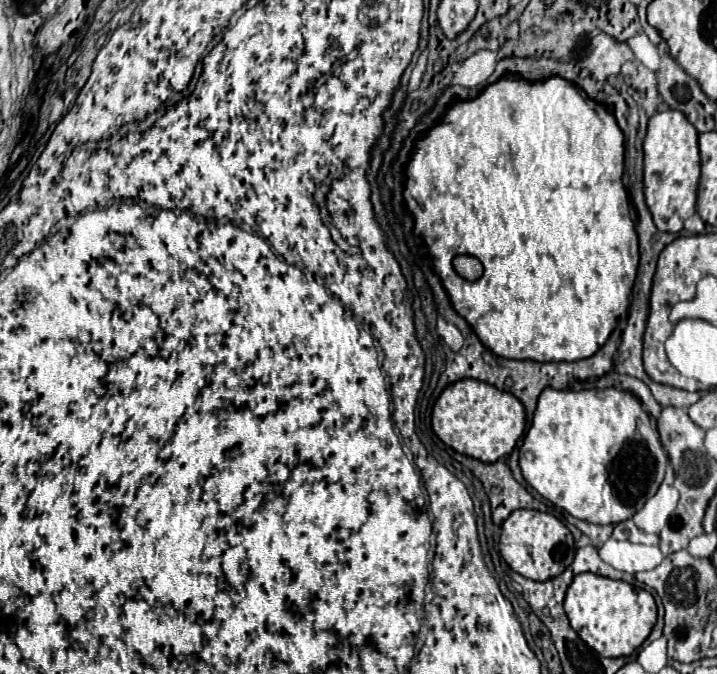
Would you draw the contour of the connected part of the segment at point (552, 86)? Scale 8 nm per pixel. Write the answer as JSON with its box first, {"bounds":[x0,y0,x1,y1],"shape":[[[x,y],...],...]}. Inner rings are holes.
{"bounds":[404,75,638,361],"shape":[[[506,75],[494,85],[488,85],[476,99],[454,103],[442,123],[438,123],[424,139],[416,143],[414,155],[406,167],[406,191],[404,199],[416,221],[416,233],[424,237],[430,255],[434,257],[434,269],[442,279],[444,289],[454,309],[472,325],[480,341],[496,355],[506,359],[530,359],[530,361],[578,361],[592,357],[616,329],[618,319],[626,317],[632,285],[638,271],[638,235],[634,221],[630,219],[630,203],[622,185],[624,171],[624,137],[616,125],[616,119],[604,105],[588,101],[580,89],[568,85],[560,77],[528,83],[520,77]],[[458,255],[472,255],[484,265],[484,275],[476,281],[468,281],[456,273],[452,261]]]}

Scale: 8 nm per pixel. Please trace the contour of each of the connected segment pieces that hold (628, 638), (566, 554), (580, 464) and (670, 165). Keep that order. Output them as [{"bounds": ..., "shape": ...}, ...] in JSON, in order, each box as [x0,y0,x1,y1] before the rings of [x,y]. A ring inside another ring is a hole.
[{"bounds":[564,573,656,657],"shape":[[[594,573],[576,575],[566,591],[564,611],[572,629],[602,657],[630,657],[648,639],[656,623],[654,597],[626,581],[614,581]]]},{"bounds":[500,509,576,581],"shape":[[[518,509],[502,523],[500,553],[504,561],[512,567],[512,571],[520,573],[522,577],[532,581],[550,581],[572,565],[576,555],[576,543],[568,527],[554,515],[532,509]]]},{"bounds":[520,389,668,525],"shape":[[[544,389],[538,397],[538,407],[520,447],[520,469],[524,479],[550,503],[566,509],[572,517],[588,523],[616,525],[630,519],[658,491],[668,455],[662,449],[658,431],[652,429],[648,413],[640,401],[620,389],[590,389],[590,391],[556,391]]]},{"bounds":[644,111,700,233],"shape":[[[680,111],[656,113],[648,121],[644,137],[644,195],[660,231],[680,233],[688,217],[696,213],[696,189],[700,177],[698,133]]]}]

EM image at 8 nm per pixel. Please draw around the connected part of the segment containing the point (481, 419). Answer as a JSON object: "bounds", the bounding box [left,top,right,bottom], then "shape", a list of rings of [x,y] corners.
{"bounds":[432,379,526,463],"shape":[[[464,379],[448,385],[438,397],[432,411],[432,429],[458,453],[474,457],[482,463],[494,463],[500,457],[510,455],[516,447],[526,429],[526,411],[512,393],[500,391],[482,381]]]}

